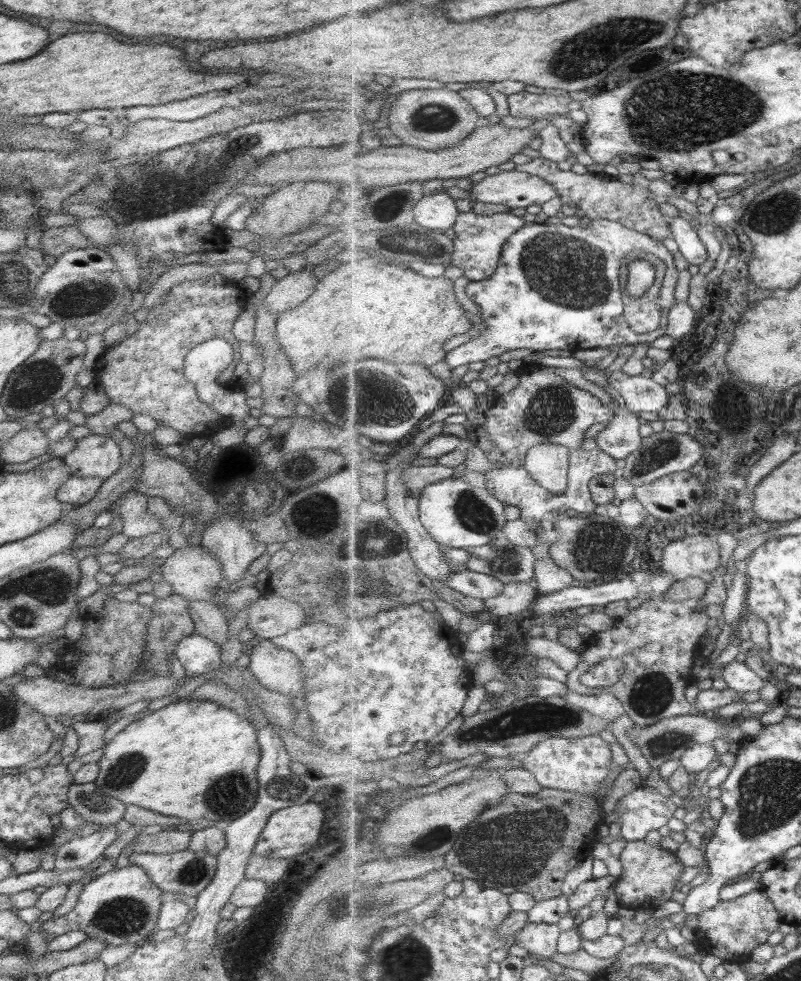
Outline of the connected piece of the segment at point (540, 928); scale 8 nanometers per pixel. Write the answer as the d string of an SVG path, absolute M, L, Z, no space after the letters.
M531 922L524 930L517 932L517 944L530 955L552 959L559 953L559 940L563 930L558 924Z

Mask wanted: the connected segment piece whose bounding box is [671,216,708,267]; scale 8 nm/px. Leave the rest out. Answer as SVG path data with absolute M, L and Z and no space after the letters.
M680 216L671 219L673 239L679 244L679 249L686 255L688 262L698 267L708 260L708 250L700 240L692 222Z

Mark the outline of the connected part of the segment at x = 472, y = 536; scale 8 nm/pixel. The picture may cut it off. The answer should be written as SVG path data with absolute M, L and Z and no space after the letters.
M460 478L446 479L427 486L420 498L421 519L428 532L443 546L478 548L504 535L508 524L506 503L488 488L472 486Z

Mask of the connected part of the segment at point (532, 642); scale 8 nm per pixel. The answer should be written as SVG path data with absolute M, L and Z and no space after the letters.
M545 635L536 639L529 639L526 654L535 654L540 658L549 658L558 666L570 672L576 670L580 664L580 655L573 648L566 646L559 640L550 640Z

